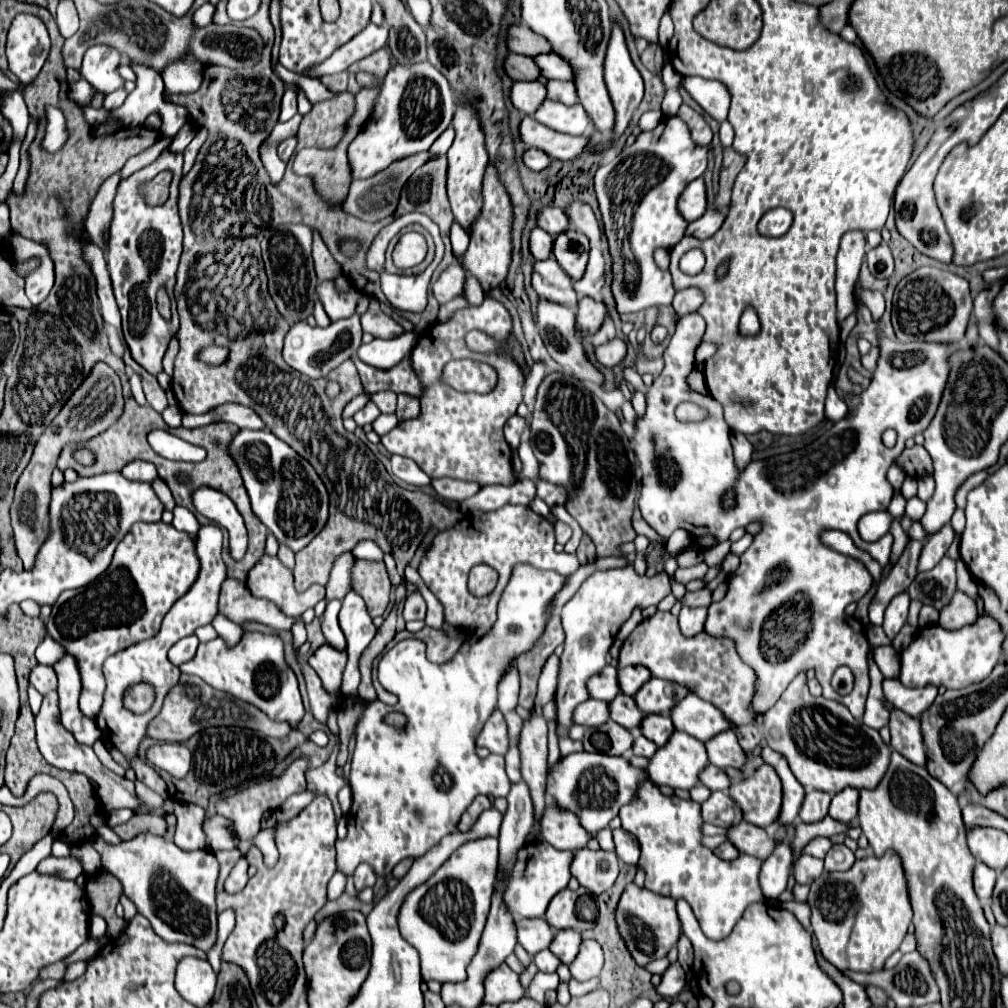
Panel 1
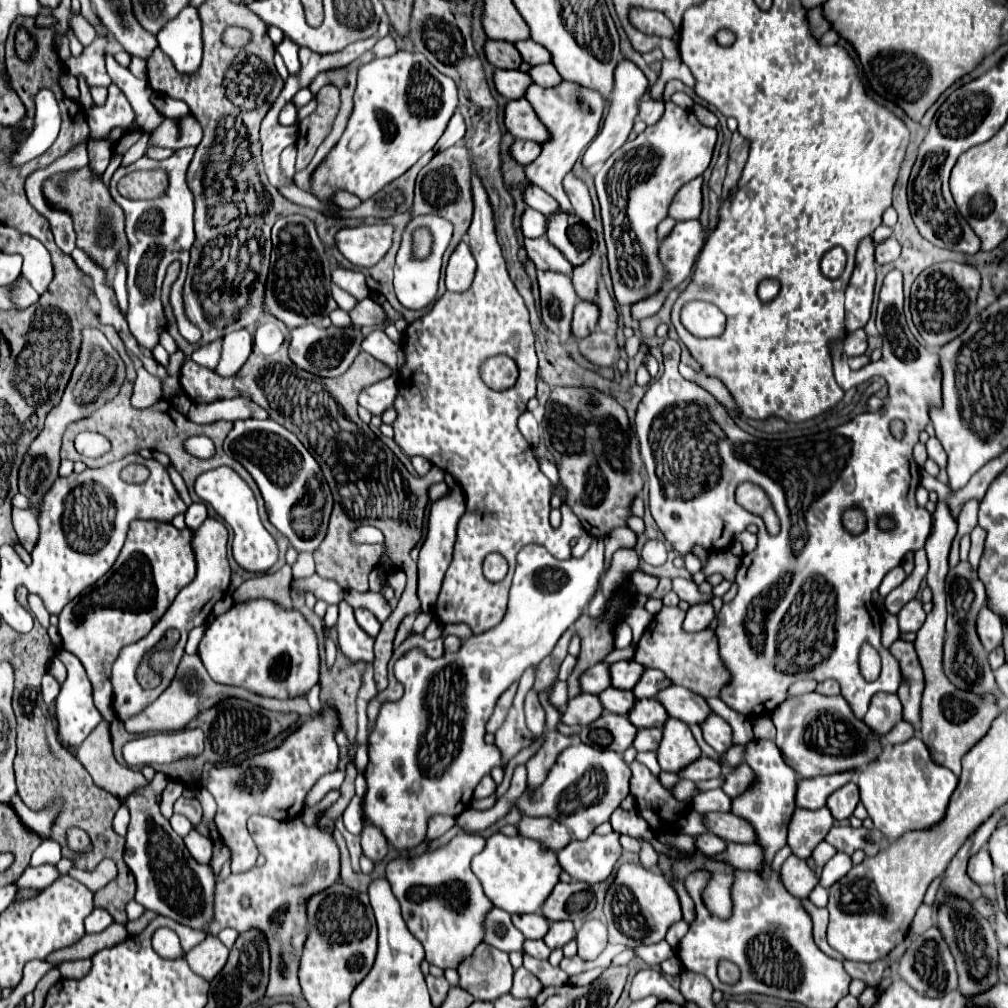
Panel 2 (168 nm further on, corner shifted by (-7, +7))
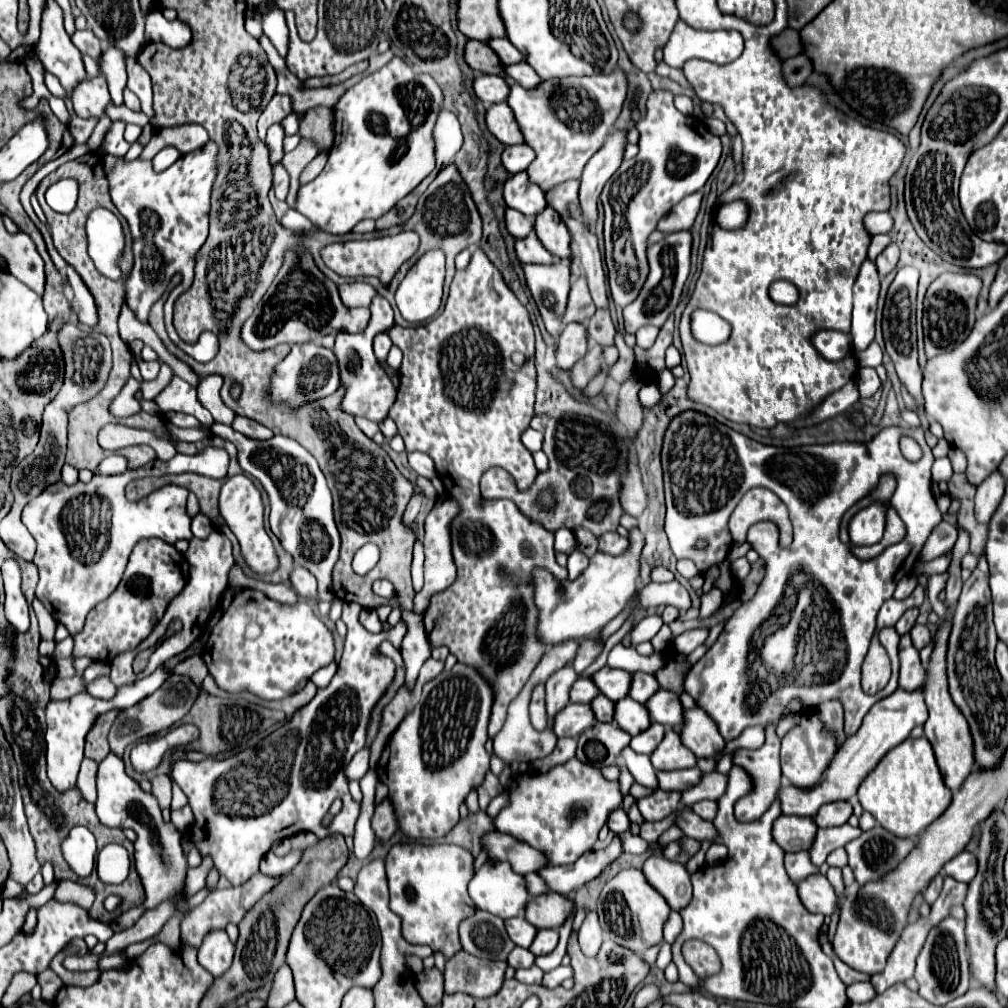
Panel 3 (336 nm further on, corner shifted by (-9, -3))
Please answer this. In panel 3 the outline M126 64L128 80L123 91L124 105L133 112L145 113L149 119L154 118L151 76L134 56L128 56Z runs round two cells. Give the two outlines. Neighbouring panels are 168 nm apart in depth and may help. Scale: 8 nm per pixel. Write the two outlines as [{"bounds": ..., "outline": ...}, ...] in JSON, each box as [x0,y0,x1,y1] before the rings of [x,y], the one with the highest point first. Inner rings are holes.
[{"bounds":[126,56,154,119],"outline":[[[134,56],[126,58],[128,80],[126,87],[131,89],[141,103],[142,113],[149,119],[154,118],[152,79],[145,68]]]},{"bounds":[124,87,142,112],"outline":[[[125,87],[124,89],[124,105],[126,105],[133,112],[142,112],[139,97],[137,97],[131,89],[128,89],[128,87]]]}]

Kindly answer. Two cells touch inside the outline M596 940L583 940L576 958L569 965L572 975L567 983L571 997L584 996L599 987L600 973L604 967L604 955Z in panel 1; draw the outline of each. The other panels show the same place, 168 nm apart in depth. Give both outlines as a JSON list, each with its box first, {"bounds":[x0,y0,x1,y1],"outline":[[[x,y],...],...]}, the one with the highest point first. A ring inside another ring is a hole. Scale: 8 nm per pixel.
[{"bounds":[569,940,604,982],"outline":[[[583,940],[576,958],[569,965],[572,979],[577,982],[584,982],[596,977],[604,967],[604,955],[600,944],[596,940]]]},{"bounds":[567,977,599,997],"outline":[[[599,977],[584,982],[577,982],[577,980],[570,979],[570,983],[567,983],[567,985],[571,997],[584,996],[593,992],[593,990],[597,990],[599,987]]]}]

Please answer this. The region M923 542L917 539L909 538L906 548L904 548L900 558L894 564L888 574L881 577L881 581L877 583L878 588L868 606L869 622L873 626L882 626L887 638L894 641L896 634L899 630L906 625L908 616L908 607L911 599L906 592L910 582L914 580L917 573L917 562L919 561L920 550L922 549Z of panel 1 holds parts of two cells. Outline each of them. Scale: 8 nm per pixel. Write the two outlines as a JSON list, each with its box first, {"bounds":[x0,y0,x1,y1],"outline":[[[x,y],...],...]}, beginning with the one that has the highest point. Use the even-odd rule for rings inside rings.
[{"bounds":[868,538,923,626],"outline":[[[909,538],[900,558],[894,564],[888,574],[881,577],[877,583],[878,588],[868,606],[869,622],[873,626],[881,626],[888,603],[896,594],[903,593],[917,573],[917,562],[923,542]]]},{"bounds":[881,591,911,641],"outline":[[[905,591],[896,594],[892,601],[888,603],[881,626],[886,636],[888,636],[887,638],[891,641],[894,641],[896,634],[906,625],[910,601],[911,599]]]}]

